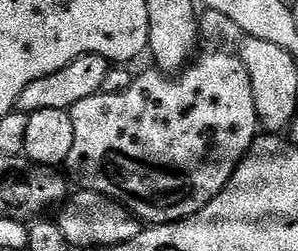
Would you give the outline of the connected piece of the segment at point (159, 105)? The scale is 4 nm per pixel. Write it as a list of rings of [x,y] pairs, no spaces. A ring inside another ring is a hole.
[[[202,51],[184,70],[176,74],[166,74],[160,70],[153,72],[137,72],[133,77],[133,84],[127,86],[119,94],[101,92],[91,98],[83,98],[75,107],[70,108],[68,113],[71,122],[75,126],[75,142],[71,145],[71,154],[67,161],[68,175],[78,180],[80,187],[87,192],[98,192],[107,198],[116,200],[133,213],[138,220],[146,225],[173,224],[188,216],[193,216],[203,206],[207,206],[221,193],[223,186],[227,186],[229,179],[235,174],[239,162],[249,152],[254,140],[259,135],[259,121],[255,110],[255,94],[251,94],[251,74],[247,74],[247,66],[243,66],[241,57],[236,51],[229,52],[205,52]]]

